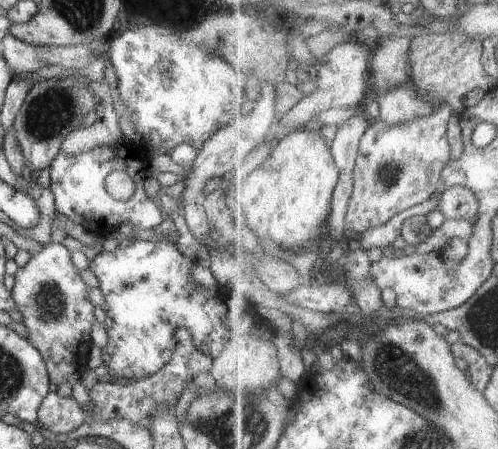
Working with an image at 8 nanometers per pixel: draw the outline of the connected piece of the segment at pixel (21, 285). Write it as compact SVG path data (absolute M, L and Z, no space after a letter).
M62 243L45 244L41 252L32 255L29 262L13 275L15 285L11 291L12 300L22 314L22 324L27 328L28 342L34 345L44 359L49 379L56 386L64 382L70 382L73 386L88 370L87 360L92 345L90 333L92 323L96 320L94 317L95 303L88 300L88 287L80 277L80 270L72 263L70 255L71 252Z

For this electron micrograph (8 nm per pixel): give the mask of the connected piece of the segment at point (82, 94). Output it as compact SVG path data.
M73 75L57 81L43 77L28 91L17 112L13 122L16 140L32 171L44 170L61 152L61 144L66 135L90 124L94 118L96 101L79 78L80 76Z

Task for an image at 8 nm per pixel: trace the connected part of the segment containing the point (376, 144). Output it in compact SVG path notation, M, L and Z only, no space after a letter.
M444 104L437 108L437 112L429 117L420 117L409 121L408 124L390 126L381 118L374 120L361 142L361 153L358 157L355 172L355 191L347 216L349 231L365 233L368 229L385 225L397 214L409 208L429 201L434 194L443 187L443 173L453 161L452 146L448 138L448 124L455 110L451 104Z

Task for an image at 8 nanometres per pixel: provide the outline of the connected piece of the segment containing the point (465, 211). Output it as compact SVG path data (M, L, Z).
M462 185L444 189L441 205L448 219L470 219L479 216L481 202L478 195Z

